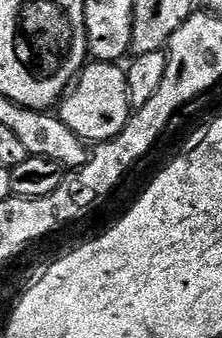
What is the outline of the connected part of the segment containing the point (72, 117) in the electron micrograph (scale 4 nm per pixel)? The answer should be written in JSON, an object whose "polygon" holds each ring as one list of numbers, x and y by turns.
{"polygon":[[89,62,60,101,59,115,79,139,86,142,114,140,127,126,131,109,125,68,117,62]]}

